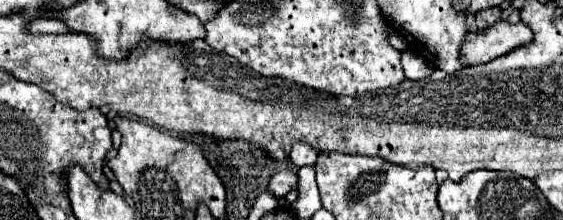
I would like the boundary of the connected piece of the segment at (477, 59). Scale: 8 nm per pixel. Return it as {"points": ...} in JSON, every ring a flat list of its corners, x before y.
{"points":[[499,20,489,28,471,32,465,40,463,56,469,66,491,62,513,48,521,48,533,42,533,32,525,22,511,24,509,20]]}

